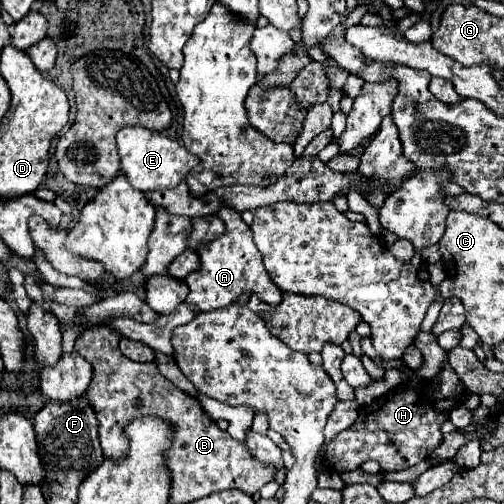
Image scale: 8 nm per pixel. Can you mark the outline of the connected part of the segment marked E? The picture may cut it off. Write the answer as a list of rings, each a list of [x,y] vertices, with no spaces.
[[[141,125],[123,127],[117,133],[117,149],[121,155],[121,171],[129,177],[129,183],[139,191],[177,187],[181,181],[185,181],[187,173],[197,165],[197,157],[189,153],[179,141],[169,139],[159,131],[145,129]]]

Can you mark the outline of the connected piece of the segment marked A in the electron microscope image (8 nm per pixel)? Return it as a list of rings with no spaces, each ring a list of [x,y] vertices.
[[[221,205],[215,213],[225,223],[225,233],[217,235],[211,241],[205,241],[197,253],[199,253],[199,269],[195,273],[189,273],[185,277],[185,283],[189,285],[189,303],[195,303],[199,311],[213,311],[229,305],[235,301],[243,291],[251,291],[261,295],[261,299],[269,305],[277,305],[281,301],[281,289],[271,281],[269,273],[263,267],[261,253],[253,243],[253,235],[249,225],[241,219],[241,213],[233,207]]]

